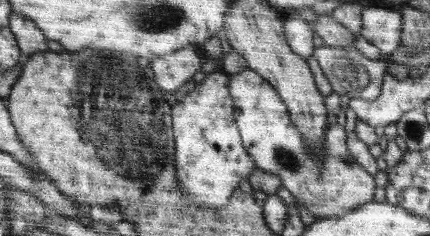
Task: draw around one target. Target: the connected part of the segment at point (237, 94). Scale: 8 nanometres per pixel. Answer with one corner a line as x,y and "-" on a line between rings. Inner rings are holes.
249,68
228,75
233,116
241,130
242,144
254,157
258,170
279,176
282,186
297,199
298,208
309,210
317,219
326,219
342,217
375,200
379,180
352,156
343,124
331,124
331,128
327,128
321,158
315,158
302,133
291,121
290,110
274,85

